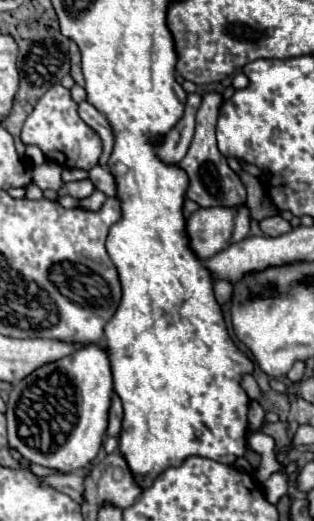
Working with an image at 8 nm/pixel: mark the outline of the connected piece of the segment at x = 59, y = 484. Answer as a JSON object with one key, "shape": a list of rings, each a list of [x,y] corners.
{"shape":[[[73,471],[67,475],[47,475],[47,477],[41,477],[41,481],[45,485],[51,485],[51,487],[67,493],[73,501],[83,503],[83,475],[81,475],[81,471]]]}

